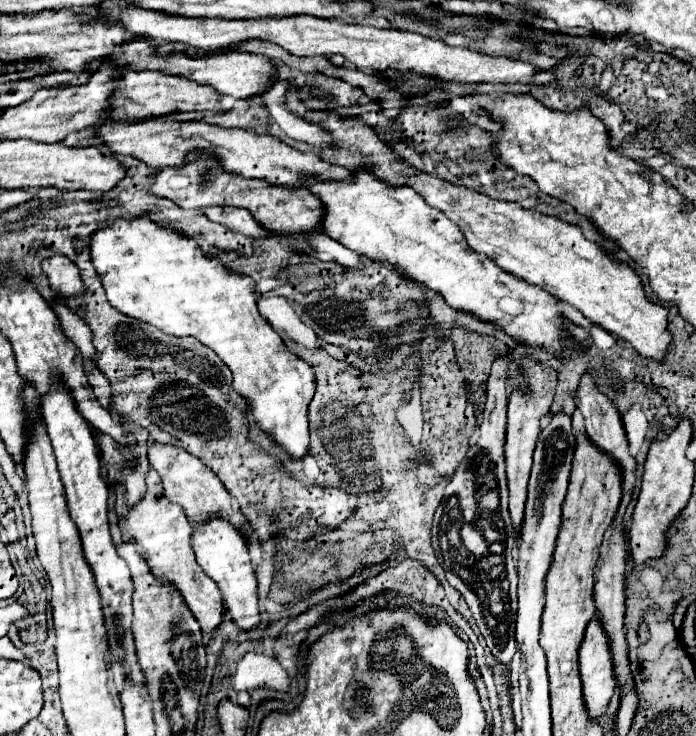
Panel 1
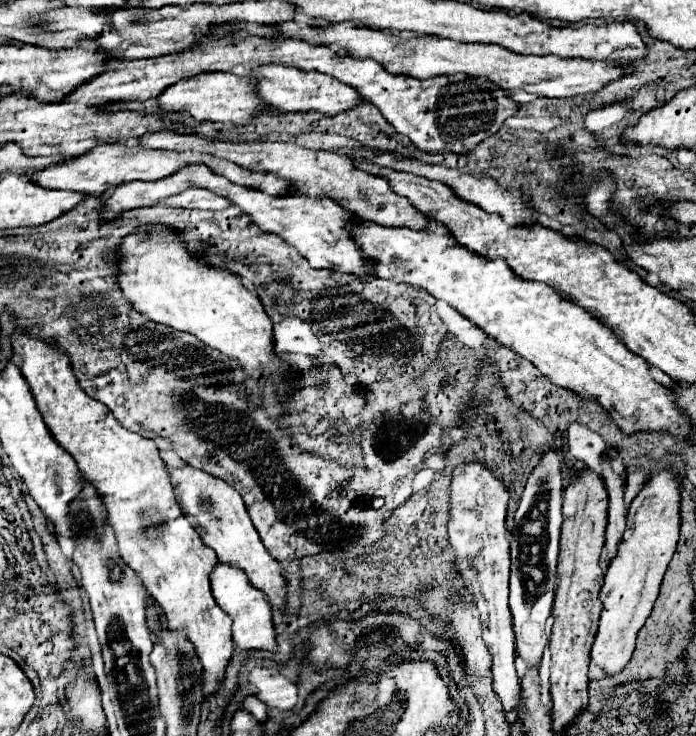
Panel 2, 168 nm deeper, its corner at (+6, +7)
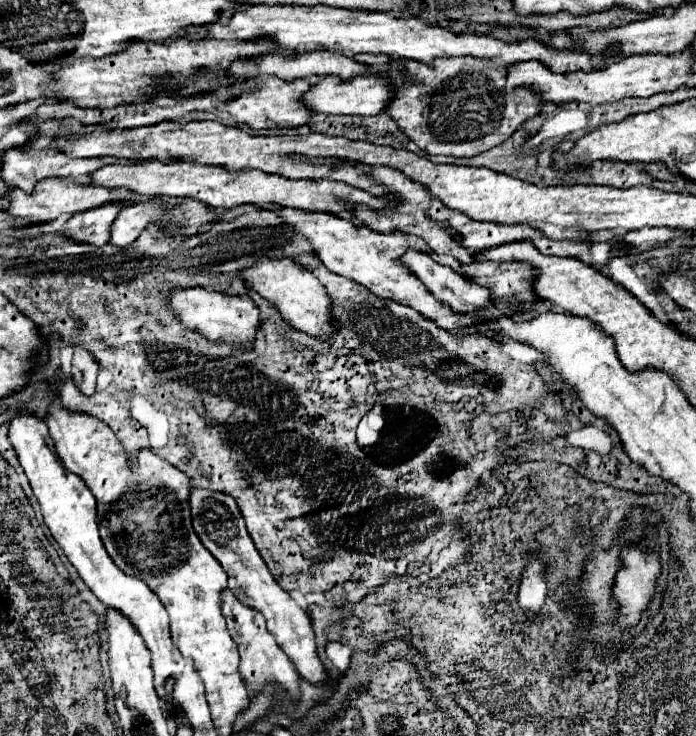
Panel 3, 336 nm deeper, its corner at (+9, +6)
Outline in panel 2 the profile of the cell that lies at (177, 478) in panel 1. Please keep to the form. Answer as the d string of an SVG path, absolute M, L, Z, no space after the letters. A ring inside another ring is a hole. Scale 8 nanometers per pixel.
M192 465L184 467L168 467L170 473L170 481L176 493L176 501L180 503L180 509L186 517L190 517L190 521L194 523L194 529L198 531L200 539L218 553L220 561L224 563L236 563L240 569L246 571L250 583L258 589L262 589L272 607L280 609L286 597L286 581L280 573L280 563L266 551L266 547L262 545L262 539L258 535L258 531L254 529L246 505L242 501L242 497L236 493L236 489L232 485L228 485L226 481L208 475L206 471L194 469Z

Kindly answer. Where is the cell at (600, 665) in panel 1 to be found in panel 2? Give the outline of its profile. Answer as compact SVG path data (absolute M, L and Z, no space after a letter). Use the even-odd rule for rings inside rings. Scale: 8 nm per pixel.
M666 467L654 473L630 503L626 517L626 531L618 547L618 557L608 565L604 575L604 585L600 589L600 601L604 607L600 613L598 633L590 649L590 659L596 667L604 671L606 677L618 675L630 661L636 643L636 633L642 629L644 621L648 619L654 607L660 581L676 551L678 531L680 531L680 483L678 473L672 467Z

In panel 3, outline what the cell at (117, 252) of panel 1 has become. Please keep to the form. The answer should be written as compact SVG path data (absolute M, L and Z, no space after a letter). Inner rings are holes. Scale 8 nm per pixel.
M205 288L175 290L171 296L171 310L177 314L183 326L201 332L205 338L211 338L213 342L243 346L243 350L253 348L255 334L259 330L259 310L255 308L249 296L227 296Z

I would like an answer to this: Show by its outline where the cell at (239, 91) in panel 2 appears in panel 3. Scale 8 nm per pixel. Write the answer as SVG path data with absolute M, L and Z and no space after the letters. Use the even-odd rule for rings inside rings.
M275 76L267 78L261 82L261 88L255 92L249 88L249 92L245 92L241 98L235 100L213 100L213 104L223 110L229 112L231 116L237 118L237 122L247 124L249 128L261 130L261 128L297 128L303 124L309 124L313 118L313 112L309 108L303 106L303 94L311 88L309 80L295 80L295 82L283 82Z

